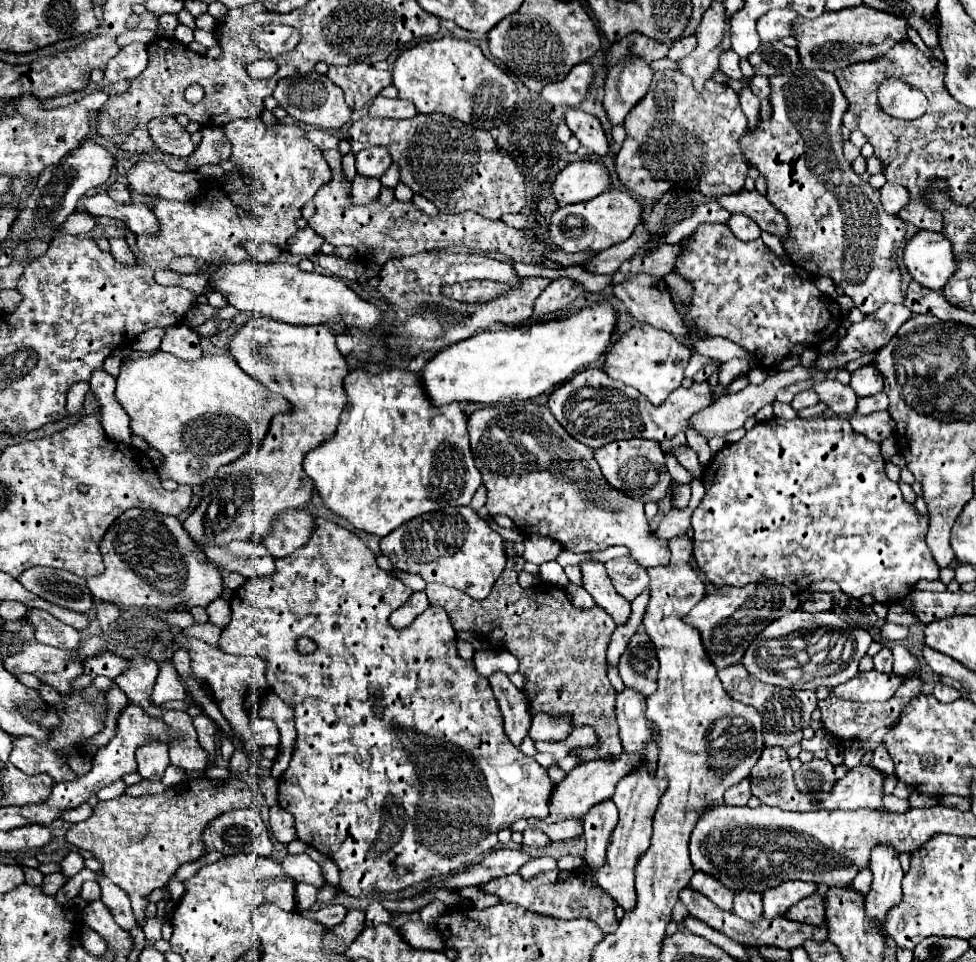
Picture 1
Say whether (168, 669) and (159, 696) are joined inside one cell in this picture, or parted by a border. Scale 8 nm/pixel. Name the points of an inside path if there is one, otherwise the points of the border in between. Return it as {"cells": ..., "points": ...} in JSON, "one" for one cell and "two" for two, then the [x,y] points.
{"cells":"one","points":[[165,683]]}

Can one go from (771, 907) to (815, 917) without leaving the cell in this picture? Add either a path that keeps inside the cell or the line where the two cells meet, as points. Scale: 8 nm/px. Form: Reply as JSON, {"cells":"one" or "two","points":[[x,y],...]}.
{"cells":"two","points":[[783,916],[794,904],[812,894],[817,894],[821,890]]}

